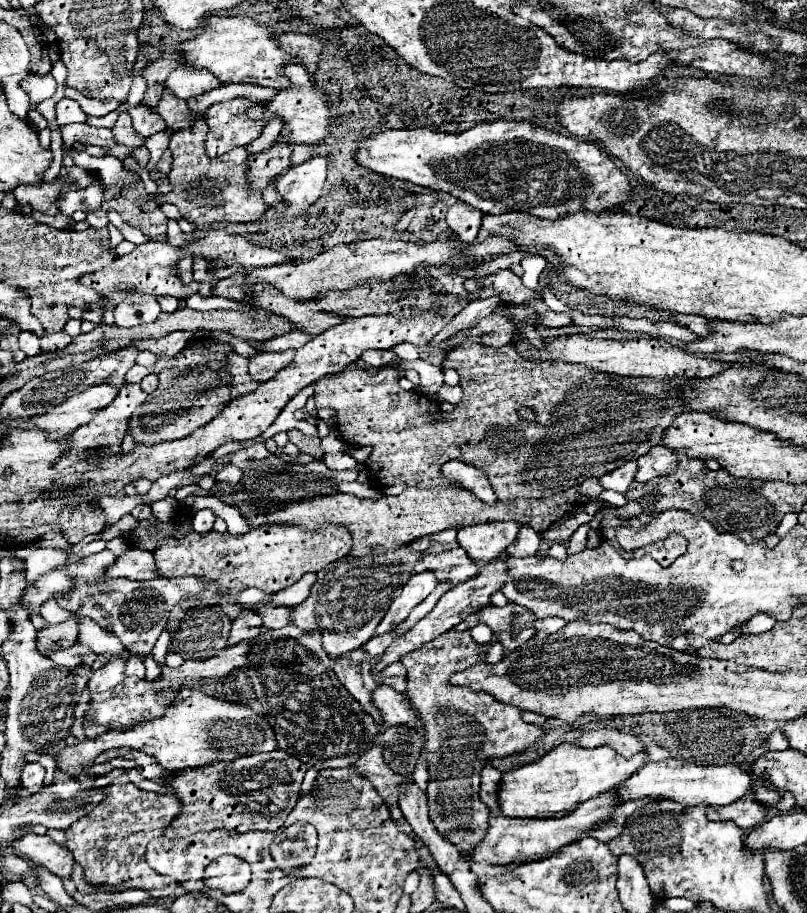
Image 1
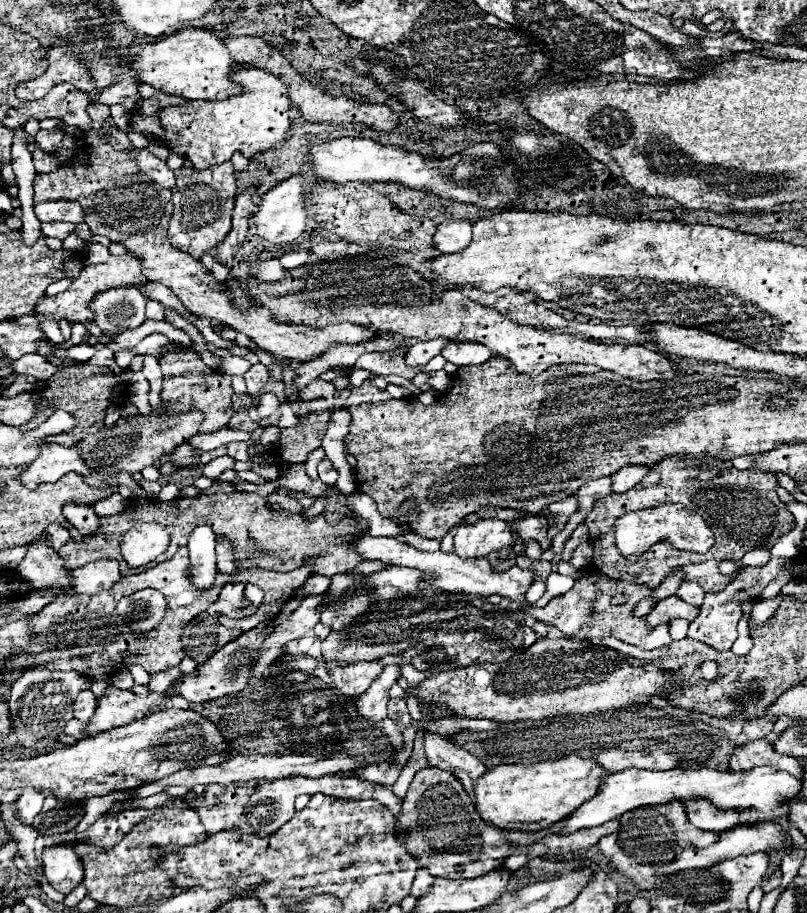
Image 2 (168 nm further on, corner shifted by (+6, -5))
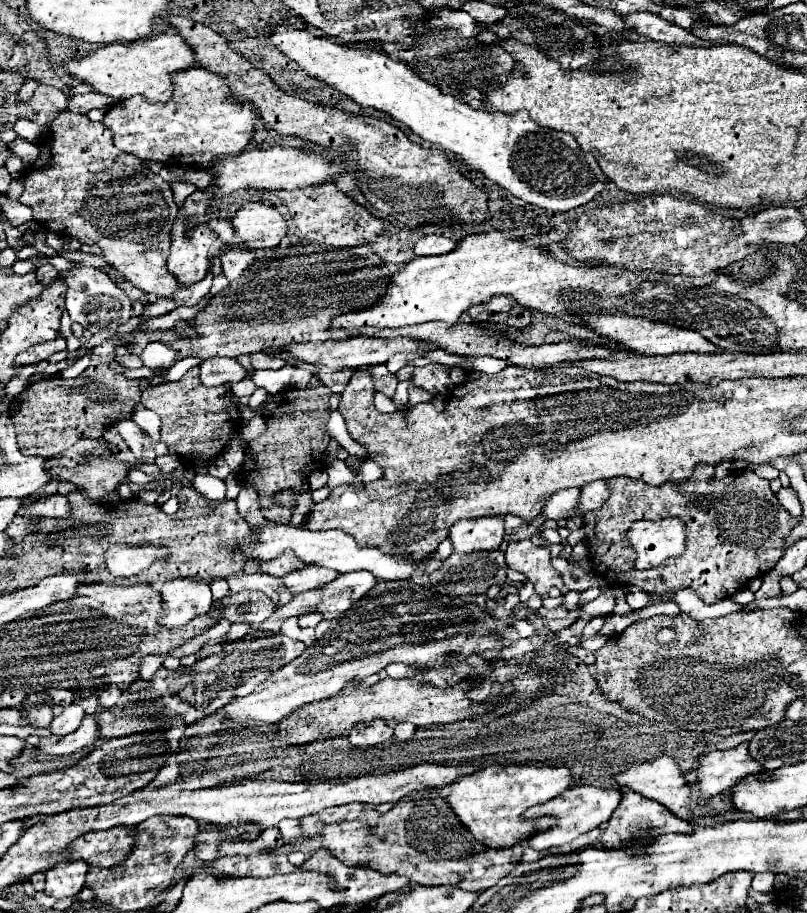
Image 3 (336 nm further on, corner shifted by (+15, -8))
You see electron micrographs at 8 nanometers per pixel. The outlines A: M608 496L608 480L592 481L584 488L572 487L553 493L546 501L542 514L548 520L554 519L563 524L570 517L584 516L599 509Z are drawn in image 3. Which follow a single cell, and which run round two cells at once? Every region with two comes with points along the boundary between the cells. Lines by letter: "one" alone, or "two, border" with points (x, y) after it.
A: two, border (581, 488), (576, 504), (576, 510), (581, 515)

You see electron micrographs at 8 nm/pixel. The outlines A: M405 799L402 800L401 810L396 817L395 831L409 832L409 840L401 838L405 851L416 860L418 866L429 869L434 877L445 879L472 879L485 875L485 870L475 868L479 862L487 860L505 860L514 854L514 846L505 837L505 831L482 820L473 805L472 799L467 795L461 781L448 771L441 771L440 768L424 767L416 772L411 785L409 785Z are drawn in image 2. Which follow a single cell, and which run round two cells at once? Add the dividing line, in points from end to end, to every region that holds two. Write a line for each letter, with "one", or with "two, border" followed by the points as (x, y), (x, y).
A: one

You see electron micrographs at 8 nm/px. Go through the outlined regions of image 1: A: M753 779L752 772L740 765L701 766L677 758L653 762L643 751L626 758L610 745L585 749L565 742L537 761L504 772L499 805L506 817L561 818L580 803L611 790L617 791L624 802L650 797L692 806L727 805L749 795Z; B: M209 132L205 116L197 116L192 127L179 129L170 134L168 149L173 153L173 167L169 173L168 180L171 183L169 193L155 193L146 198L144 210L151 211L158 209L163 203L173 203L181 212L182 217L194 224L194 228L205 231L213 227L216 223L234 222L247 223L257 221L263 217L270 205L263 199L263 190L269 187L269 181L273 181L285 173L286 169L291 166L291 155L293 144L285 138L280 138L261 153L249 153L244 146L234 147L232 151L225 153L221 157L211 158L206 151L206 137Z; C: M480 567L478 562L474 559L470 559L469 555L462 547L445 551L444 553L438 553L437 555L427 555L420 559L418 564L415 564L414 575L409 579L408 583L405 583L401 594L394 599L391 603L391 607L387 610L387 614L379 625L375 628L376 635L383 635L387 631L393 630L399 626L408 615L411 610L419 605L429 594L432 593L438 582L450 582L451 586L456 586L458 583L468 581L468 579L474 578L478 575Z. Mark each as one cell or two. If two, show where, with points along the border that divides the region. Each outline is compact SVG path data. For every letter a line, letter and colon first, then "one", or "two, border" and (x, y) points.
A: two, border (649, 761), (645, 762), (613, 789)
B: two, border (251, 154), (247, 160), (249, 163), (249, 181), (255, 187), (259, 187), (262, 190)
C: two, border (414, 574), (427, 569), (431, 570), (438, 581)

